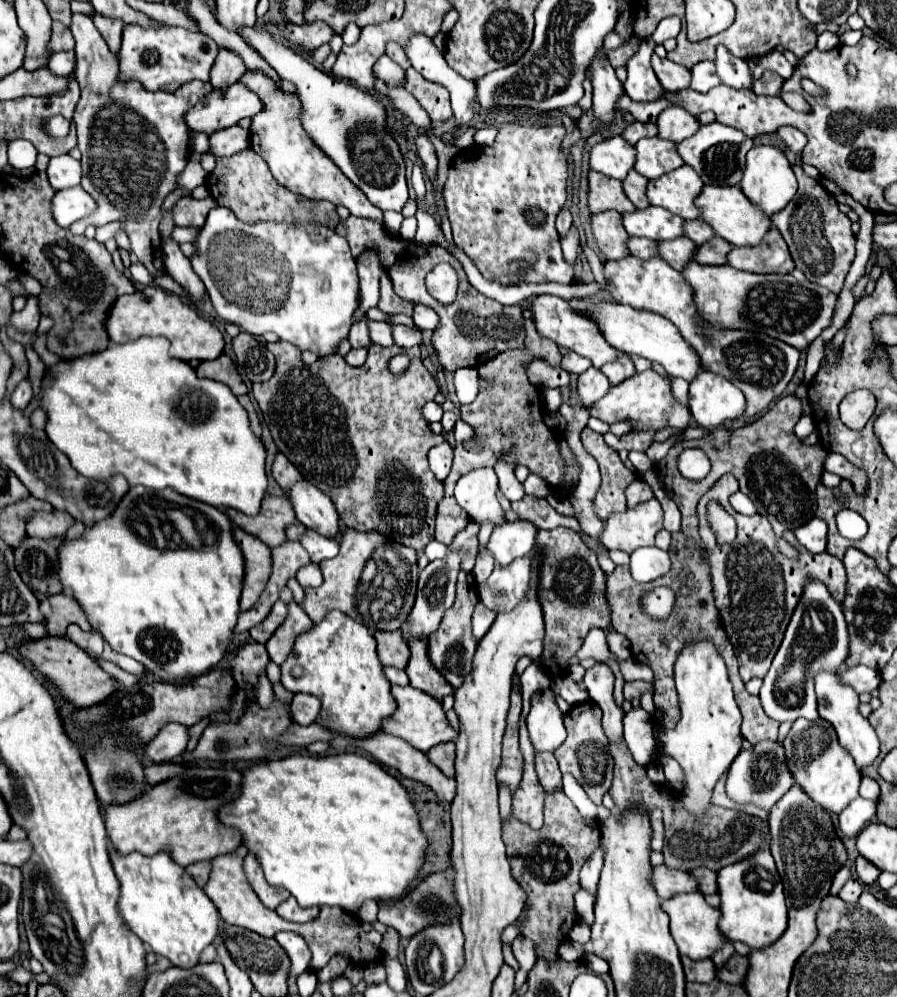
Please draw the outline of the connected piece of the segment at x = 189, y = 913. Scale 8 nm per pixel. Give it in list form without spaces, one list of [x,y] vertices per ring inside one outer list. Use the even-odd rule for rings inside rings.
[[[110,848],[110,860],[122,886],[118,908],[130,930],[156,954],[166,956],[174,966],[196,966],[200,952],[218,934],[218,910],[204,890],[198,888],[192,876],[188,876],[168,852],[144,856],[140,852],[120,854]]]

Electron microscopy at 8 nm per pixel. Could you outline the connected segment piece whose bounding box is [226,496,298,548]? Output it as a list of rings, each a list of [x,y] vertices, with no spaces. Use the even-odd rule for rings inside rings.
[[[266,496],[260,514],[254,518],[238,510],[226,510],[226,514],[236,526],[260,538],[270,548],[278,548],[280,544],[284,544],[288,540],[286,528],[298,520],[288,496]]]

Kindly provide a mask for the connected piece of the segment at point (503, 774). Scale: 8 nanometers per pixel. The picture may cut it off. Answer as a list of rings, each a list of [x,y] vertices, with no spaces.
[[[512,690],[512,704],[508,712],[508,726],[506,734],[502,740],[502,760],[500,768],[496,772],[498,784],[504,784],[514,792],[522,780],[522,770],[524,770],[524,758],[518,748],[518,718],[522,710],[522,698],[516,690]]]

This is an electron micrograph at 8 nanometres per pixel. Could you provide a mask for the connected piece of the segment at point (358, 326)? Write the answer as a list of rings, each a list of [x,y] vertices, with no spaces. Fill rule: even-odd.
[[[366,316],[352,326],[348,342],[352,344],[352,348],[360,348],[360,346],[366,346],[366,348],[368,348],[368,346],[372,344],[370,334],[368,334],[368,318],[366,318]]]

